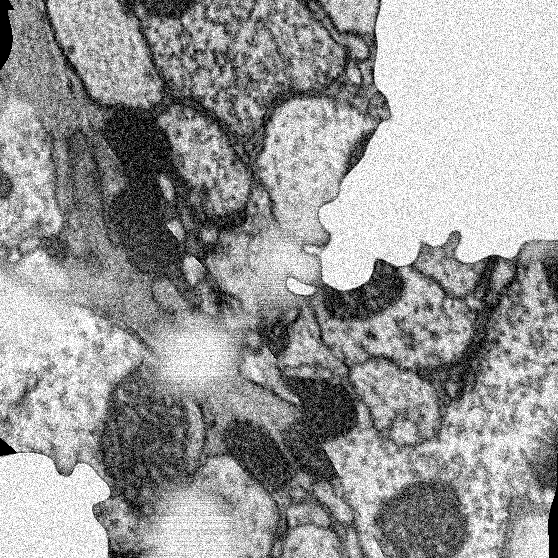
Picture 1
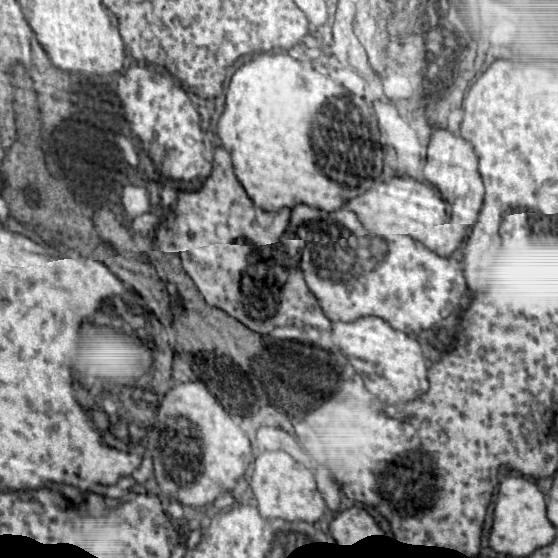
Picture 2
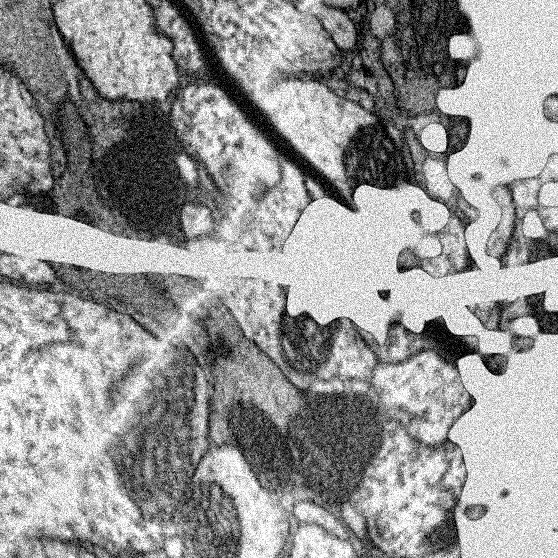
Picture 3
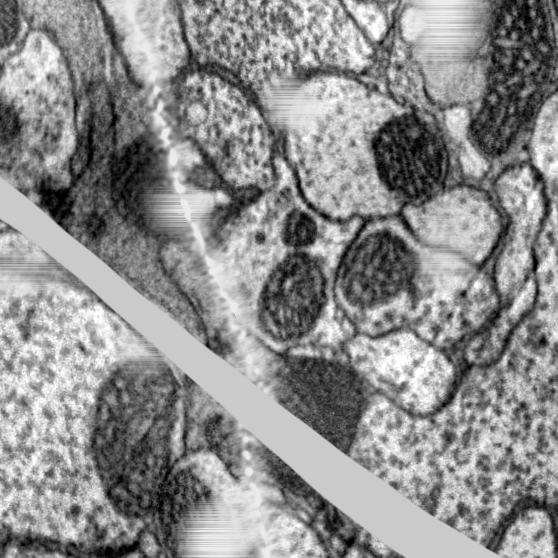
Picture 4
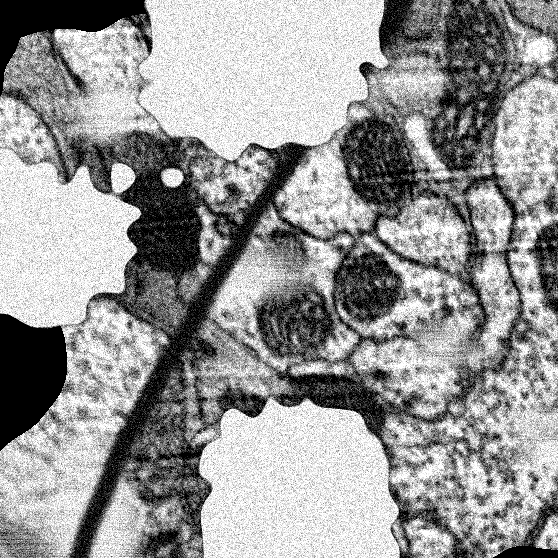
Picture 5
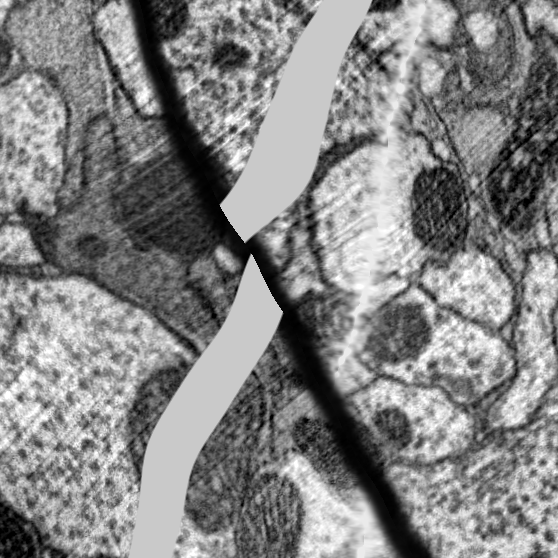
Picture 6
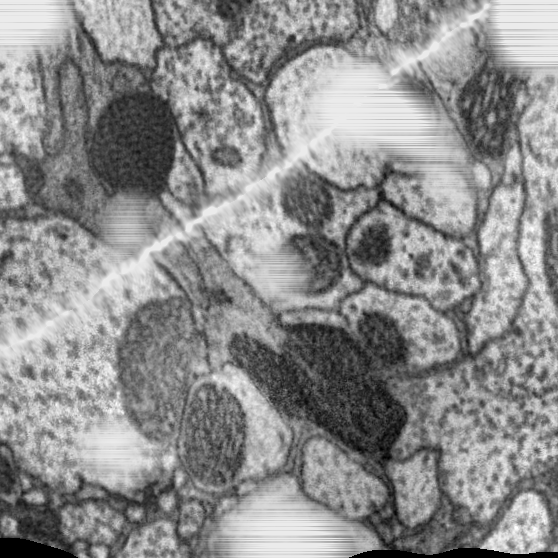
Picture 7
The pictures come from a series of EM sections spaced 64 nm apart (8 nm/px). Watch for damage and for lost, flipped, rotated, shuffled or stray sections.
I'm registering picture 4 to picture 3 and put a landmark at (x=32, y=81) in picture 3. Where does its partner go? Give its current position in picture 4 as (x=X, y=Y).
(x=70, y=52)

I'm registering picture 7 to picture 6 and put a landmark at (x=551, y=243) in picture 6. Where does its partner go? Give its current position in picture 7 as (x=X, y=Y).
(x=521, y=159)

